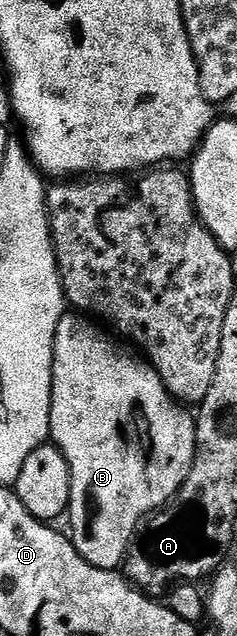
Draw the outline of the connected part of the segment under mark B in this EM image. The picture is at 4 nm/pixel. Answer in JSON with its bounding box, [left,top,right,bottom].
[50,313,196,571]

